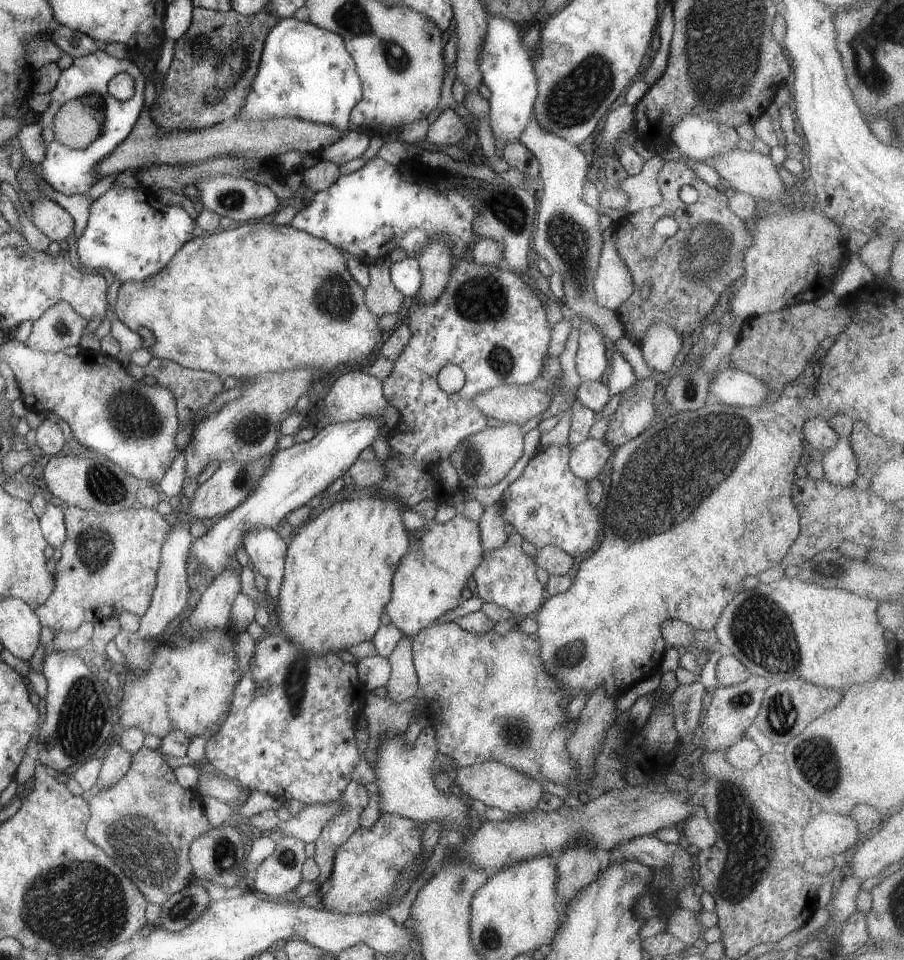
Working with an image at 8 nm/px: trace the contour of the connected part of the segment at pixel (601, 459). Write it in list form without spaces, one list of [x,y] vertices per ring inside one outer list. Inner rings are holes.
[[[588,438],[570,448],[570,470],[585,481],[597,478],[605,471],[604,466],[612,456],[610,447],[607,447],[603,439]]]

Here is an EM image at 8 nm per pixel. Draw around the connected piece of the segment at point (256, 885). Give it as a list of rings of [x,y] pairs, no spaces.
[[[280,836],[272,854],[258,865],[250,889],[257,893],[264,892],[274,899],[295,890],[303,880],[301,872],[307,859],[305,846],[303,840]]]

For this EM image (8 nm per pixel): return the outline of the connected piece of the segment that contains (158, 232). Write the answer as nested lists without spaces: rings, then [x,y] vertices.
[[[142,184],[135,189],[112,187],[92,203],[89,211],[86,230],[77,241],[79,260],[86,268],[109,270],[122,283],[140,282],[159,273],[180,248],[193,239],[192,231],[197,225],[184,208],[161,204],[155,192],[144,188]]]

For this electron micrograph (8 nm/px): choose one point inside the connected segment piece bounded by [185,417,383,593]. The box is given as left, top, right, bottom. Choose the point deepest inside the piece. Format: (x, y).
(295, 475)

